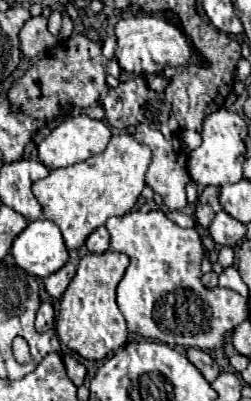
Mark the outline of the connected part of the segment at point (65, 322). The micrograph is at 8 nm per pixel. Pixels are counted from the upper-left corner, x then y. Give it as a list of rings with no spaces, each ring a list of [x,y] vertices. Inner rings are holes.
[[[106,251],[100,255],[88,253],[80,259],[78,271],[62,295],[58,321],[56,321],[56,333],[68,349],[76,351],[84,359],[94,359],[94,361],[104,359],[104,357],[112,355],[120,345],[126,343],[126,335],[128,335],[126,333],[126,321],[124,321],[124,317],[116,305],[116,287],[118,287],[120,279],[124,277],[126,267],[128,267],[128,255],[124,255],[124,253],[118,253],[118,251]]]

